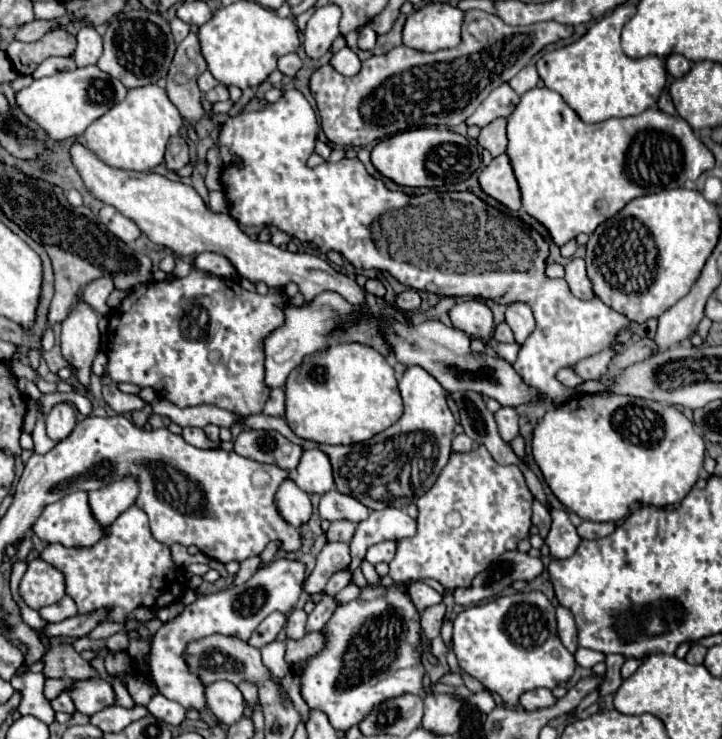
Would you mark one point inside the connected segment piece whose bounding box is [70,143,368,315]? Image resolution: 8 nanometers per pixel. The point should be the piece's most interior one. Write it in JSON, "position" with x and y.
{"position":[172,214]}

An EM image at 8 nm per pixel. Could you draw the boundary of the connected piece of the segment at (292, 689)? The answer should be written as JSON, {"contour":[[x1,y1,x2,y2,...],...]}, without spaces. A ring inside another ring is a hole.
{"contour":[[288,673,288,677,284,677,282,681,284,681,284,689,288,689,288,695,292,697,296,709,300,709,302,721,306,721,306,719,308,719,308,711,310,711,310,707,308,707,308,703,304,701,304,697,302,697,302,693,300,693,300,689,302,689,300,677,298,677,296,673]]}

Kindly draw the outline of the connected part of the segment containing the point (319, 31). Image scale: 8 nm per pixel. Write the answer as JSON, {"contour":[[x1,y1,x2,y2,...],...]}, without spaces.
{"contour":[[326,5,314,11,304,29,304,41,302,41,308,57,320,59,330,51,334,39,340,35,338,23,340,23,340,9,336,5]]}

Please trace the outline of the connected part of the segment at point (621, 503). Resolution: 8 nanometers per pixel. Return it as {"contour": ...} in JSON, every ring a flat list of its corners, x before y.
{"contour":[[584,393,584,395,580,395,580,399,572,397,566,403,548,409,546,415,536,423,536,427,532,431,532,455,534,455,534,461,538,463,538,467,544,475,544,481,548,483,552,493,566,505,568,511,574,511,578,517,582,517,586,521,620,521,630,513,630,509,634,505,666,507,666,505,680,503,698,479,698,473,700,473,702,463,704,463,704,451,706,451,704,439,696,433,694,423,690,419,686,419,676,407,664,405,658,401,640,399,640,397,628,397,628,395,586,395]]}

